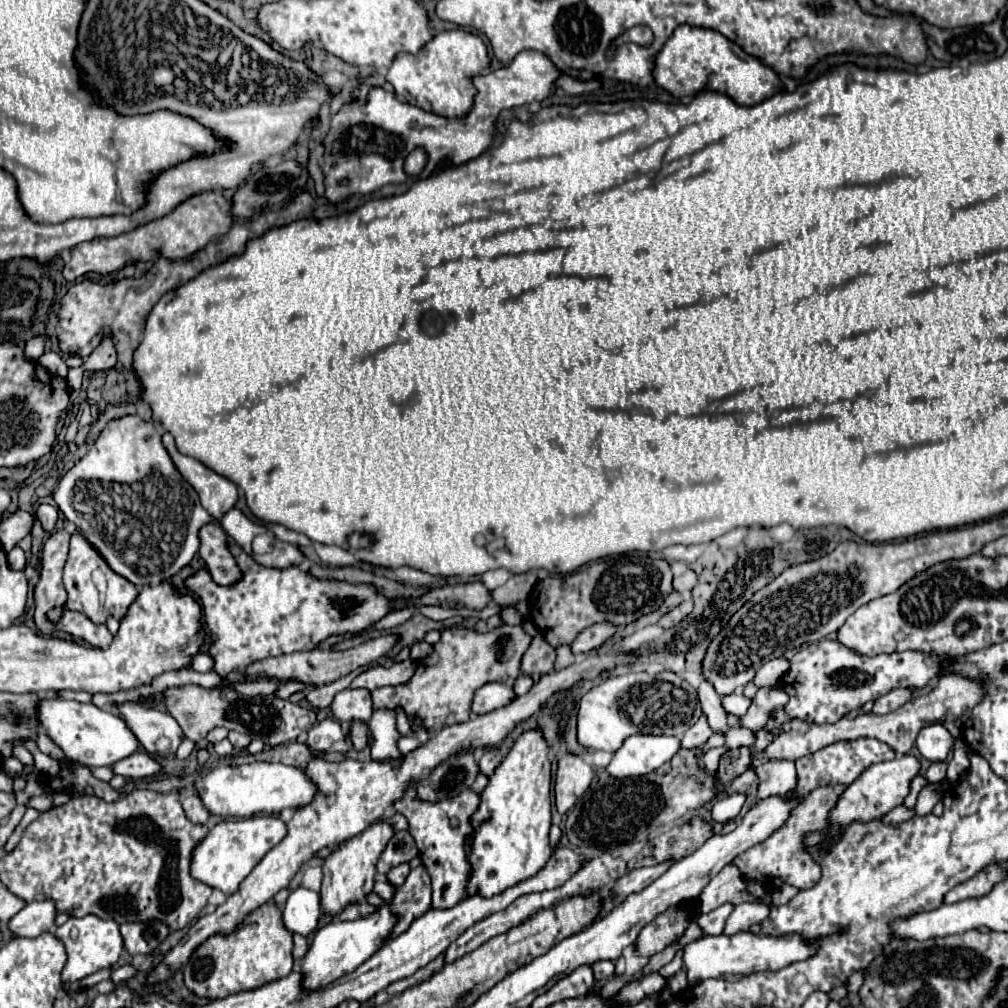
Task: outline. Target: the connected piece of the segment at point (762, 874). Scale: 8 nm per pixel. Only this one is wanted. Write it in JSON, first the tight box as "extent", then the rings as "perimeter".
{"extent":[734,786,846,888],"perimeter":[[[826,786],[826,788],[816,788],[800,806],[792,812],[788,822],[776,830],[770,838],[766,838],[762,844],[752,846],[750,850],[742,852],[734,864],[742,870],[742,874],[748,880],[762,882],[766,886],[778,886],[778,884],[790,884],[798,888],[812,888],[821,878],[821,867],[816,864],[811,855],[804,849],[804,836],[820,830],[828,832],[828,814],[834,808],[838,796],[844,792],[846,786]]]}

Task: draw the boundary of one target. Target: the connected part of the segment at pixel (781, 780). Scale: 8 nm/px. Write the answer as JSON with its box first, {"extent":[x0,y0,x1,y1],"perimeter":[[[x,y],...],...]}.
{"extent":[754,760,796,800],"perimeter":[[[778,760],[778,762],[764,762],[754,768],[760,780],[758,786],[758,800],[764,800],[772,794],[790,796],[790,792],[796,786],[796,768],[790,760]]]}

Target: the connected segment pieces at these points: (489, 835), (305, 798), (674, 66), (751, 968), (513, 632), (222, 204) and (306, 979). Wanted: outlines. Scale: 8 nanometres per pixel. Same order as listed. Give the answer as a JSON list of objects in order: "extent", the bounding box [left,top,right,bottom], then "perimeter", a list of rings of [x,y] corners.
[{"extent":[466,730,552,896],"perimeter":[[[540,730],[524,732],[508,752],[508,756],[502,760],[502,764],[496,768],[496,772],[490,776],[488,786],[480,794],[480,806],[470,818],[470,824],[474,832],[470,834],[470,880],[466,884],[466,896],[470,892],[482,892],[482,896],[496,896],[498,892],[504,892],[506,888],[536,876],[544,866],[546,860],[552,856],[552,848],[548,842],[548,830],[550,830],[550,760],[548,760],[548,744]]]},{"extent":[196,762,318,818],"perimeter":[[[252,762],[242,766],[218,766],[212,768],[200,782],[196,790],[204,800],[204,806],[218,816],[250,818],[254,814],[280,814],[280,810],[302,808],[318,794],[318,786],[306,776],[304,770],[286,764]]]},{"extent":[652,24,784,106],"perimeter":[[[688,24],[678,26],[666,40],[654,60],[652,76],[656,84],[674,96],[694,96],[700,90],[714,90],[726,94],[740,106],[754,106],[784,88],[772,68],[746,54],[738,44],[716,30],[696,28]]]},{"extent":[684,932,816,986],"perimeter":[[[738,932],[734,936],[704,936],[696,942],[684,946],[684,968],[688,972],[688,982],[694,986],[706,978],[732,978],[740,980],[746,974],[762,970],[780,970],[792,962],[806,960],[816,952],[812,944],[806,944],[800,936],[756,936],[750,932]]]},{"extent":[372,626,530,732],"perimeter":[[[500,626],[488,634],[474,632],[470,628],[446,628],[442,630],[440,642],[428,660],[418,662],[414,676],[400,686],[378,688],[372,694],[374,710],[398,706],[406,712],[408,720],[418,716],[426,724],[426,732],[444,728],[446,724],[458,724],[470,718],[470,706],[474,692],[488,682],[508,682],[516,680],[518,664],[526,648],[530,646],[530,636],[520,626]]]},{"extent":[62,190,232,282],"perimeter":[[[206,190],[206,192],[194,194],[194,196],[186,198],[184,202],[180,202],[170,214],[166,214],[158,220],[152,220],[148,224],[142,224],[130,232],[124,232],[122,236],[94,238],[94,240],[76,244],[74,248],[70,248],[70,260],[68,260],[68,264],[64,264],[62,274],[66,280],[74,282],[74,280],[86,276],[88,272],[112,274],[112,272],[124,268],[126,264],[134,264],[136,260],[150,260],[156,254],[164,254],[168,258],[190,256],[198,248],[204,248],[206,242],[218,240],[222,234],[228,232],[228,228],[232,224],[228,210],[230,210],[230,202],[220,192]]]},{"extent":[300,904,396,992],"perimeter":[[[386,904],[378,908],[372,916],[358,918],[354,922],[340,922],[340,920],[334,922],[332,920],[320,930],[316,930],[314,940],[300,962],[302,988],[312,992],[312,990],[324,988],[326,984],[332,984],[334,980],[354,972],[354,968],[366,962],[374,952],[378,952],[378,948],[382,946],[382,940],[392,932],[394,924],[396,924],[396,916],[390,912],[390,906]]]}]

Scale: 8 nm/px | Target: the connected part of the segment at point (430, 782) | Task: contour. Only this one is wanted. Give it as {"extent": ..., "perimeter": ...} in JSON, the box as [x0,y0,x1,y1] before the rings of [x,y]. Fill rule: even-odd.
{"extent":[416,752,478,802],"perimeter":[[[472,752],[450,756],[434,772],[416,786],[418,800],[440,802],[442,798],[454,798],[468,790],[478,776],[478,766]]]}

